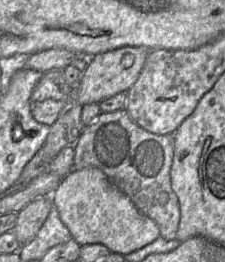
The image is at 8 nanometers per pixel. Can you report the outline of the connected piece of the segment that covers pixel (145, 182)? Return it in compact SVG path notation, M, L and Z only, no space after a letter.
M126 109L103 113L85 126L74 144L74 167L100 169L124 192L145 216L159 227L166 240L176 238L180 222L178 197L171 187L170 169L174 155L174 134L157 135L138 126Z

